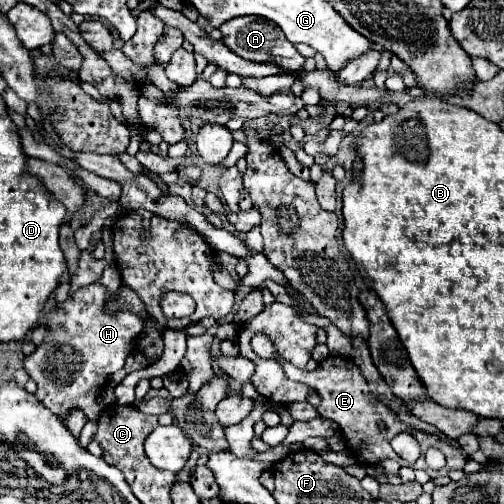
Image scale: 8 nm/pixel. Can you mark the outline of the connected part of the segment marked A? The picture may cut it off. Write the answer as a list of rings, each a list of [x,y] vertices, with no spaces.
[[[240,16],[224,22],[220,26],[220,32],[224,36],[224,44],[238,54],[244,60],[284,60],[284,72],[296,72],[304,66],[304,56],[284,38],[284,32],[266,18],[256,16]]]

